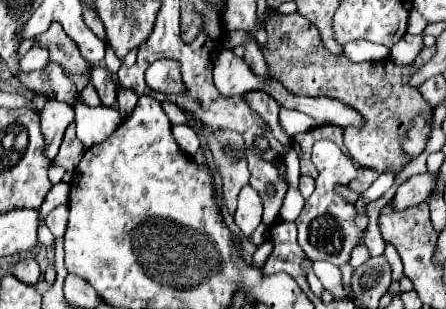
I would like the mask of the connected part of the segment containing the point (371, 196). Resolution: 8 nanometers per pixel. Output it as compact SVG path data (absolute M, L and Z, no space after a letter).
M384 171L384 173L380 173L378 179L370 185L370 189L364 191L362 199L356 201L356 207L360 209L360 213L366 211L366 203L368 203L368 201L376 201L376 199L380 199L380 197L392 187L392 183L394 183L394 171Z

